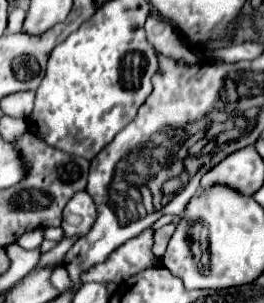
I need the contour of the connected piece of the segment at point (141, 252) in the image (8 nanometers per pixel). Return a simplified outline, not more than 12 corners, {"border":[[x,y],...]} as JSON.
{"border":[[153,229],[129,239],[85,281],[123,283],[159,265]]}

